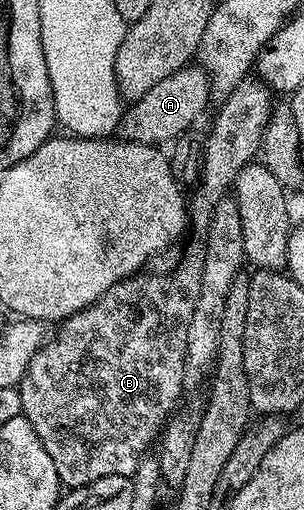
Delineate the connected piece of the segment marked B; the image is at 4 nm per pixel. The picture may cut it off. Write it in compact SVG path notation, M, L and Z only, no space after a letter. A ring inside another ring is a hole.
M246 77L244 81L227 96L224 96L221 108L217 111L217 116L213 119L213 128L203 139L203 166L201 168L201 177L192 188L191 194L187 199L187 227L191 234L188 236L189 244L185 247L185 256L174 265L170 271L149 271L142 269L136 275L129 275L125 279L120 279L107 293L103 293L101 299L96 299L90 307L84 311L70 315L68 319L60 324L57 336L50 338L31 357L31 365L27 365L27 373L21 378L19 390L21 393L21 414L27 422L35 429L39 441L47 449L47 453L55 461L55 469L59 473L62 484L66 488L82 487L91 481L99 481L99 477L111 477L112 475L132 475L137 472L137 466L141 463L143 456L154 446L159 432L164 428L170 415L178 410L177 402L181 399L181 391L186 390L185 385L185 358L187 357L187 329L191 329L191 317L195 313L195 301L199 301L199 285L203 285L203 261L205 260L205 238L207 229L211 223L211 217L215 211L215 205L223 198L226 198L227 192L234 186L237 174L245 166L251 164L258 158L261 149L261 138L265 132L265 126L269 116L273 114L275 106L275 95L264 83L253 77Z

